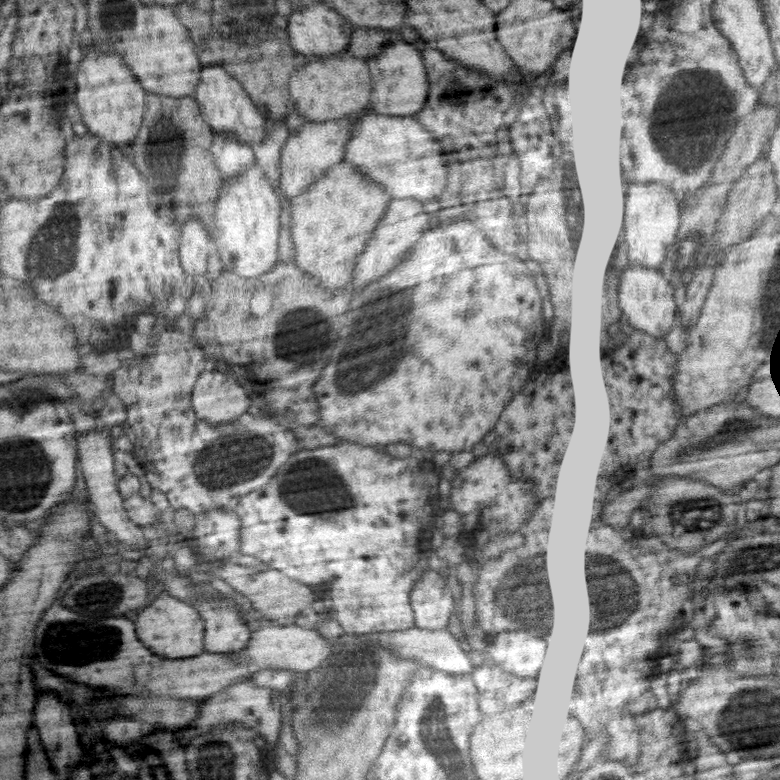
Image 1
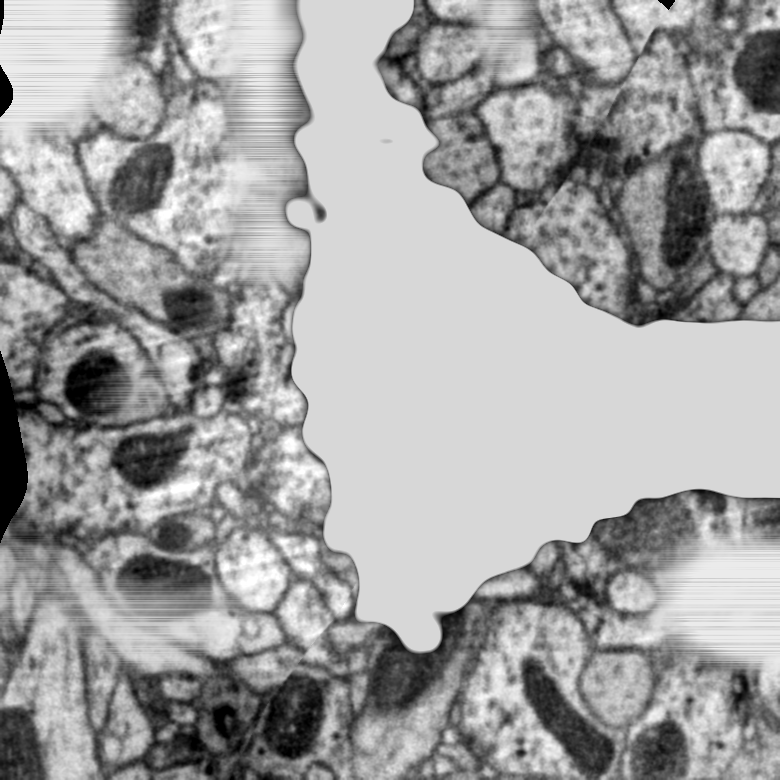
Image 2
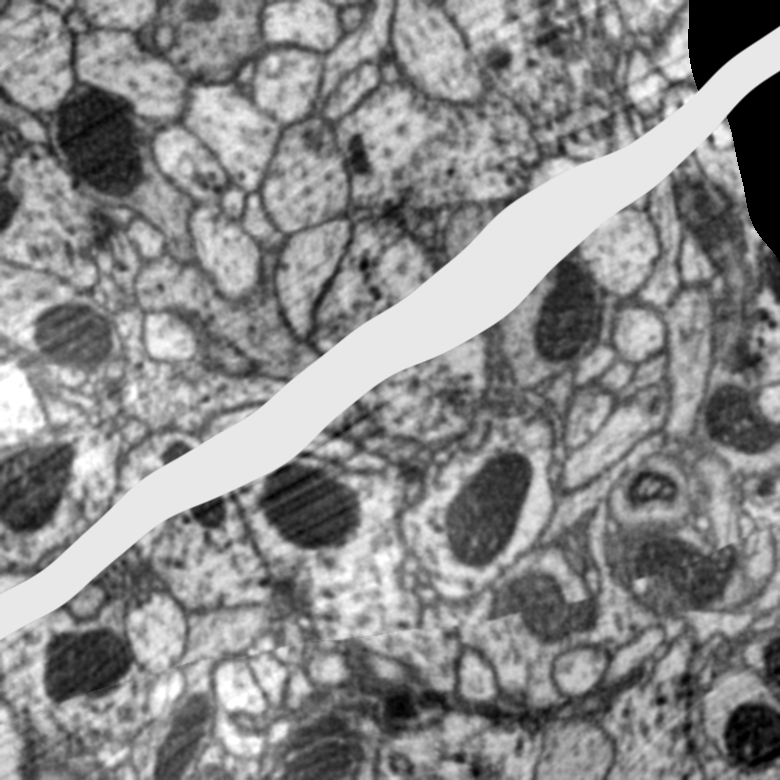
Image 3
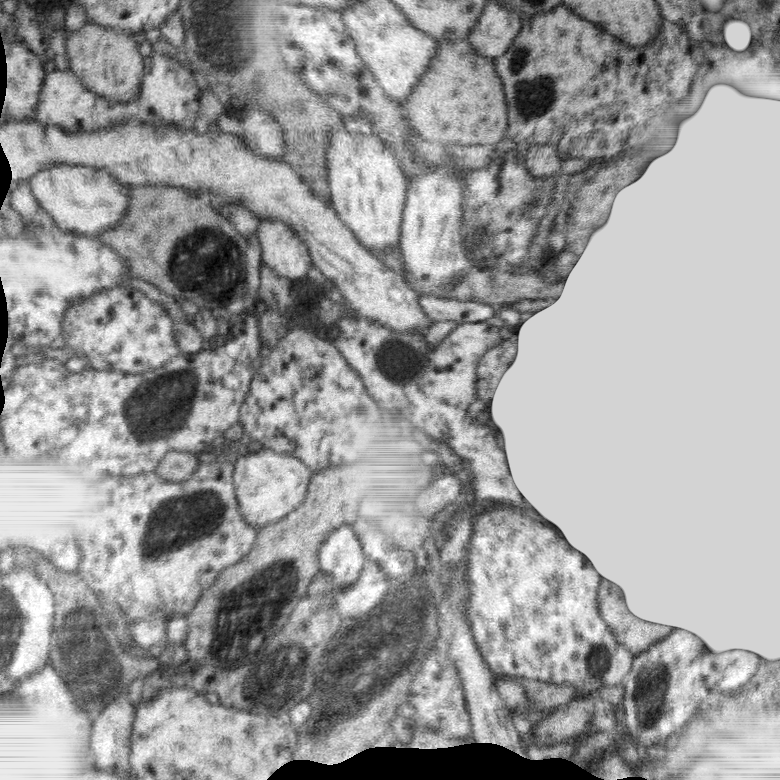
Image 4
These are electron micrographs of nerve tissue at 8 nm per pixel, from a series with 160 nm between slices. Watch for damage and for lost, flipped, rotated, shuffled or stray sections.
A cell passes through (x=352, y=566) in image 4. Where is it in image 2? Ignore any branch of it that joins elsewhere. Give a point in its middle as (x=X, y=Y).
(x=309, y=625)

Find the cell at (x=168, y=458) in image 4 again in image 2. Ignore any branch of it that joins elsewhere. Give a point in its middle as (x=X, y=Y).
(x=183, y=533)

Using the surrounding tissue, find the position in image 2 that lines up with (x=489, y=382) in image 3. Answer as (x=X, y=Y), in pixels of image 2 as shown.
(x=614, y=301)

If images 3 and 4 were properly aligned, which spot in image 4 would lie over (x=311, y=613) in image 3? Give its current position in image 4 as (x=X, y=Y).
(x=422, y=453)

